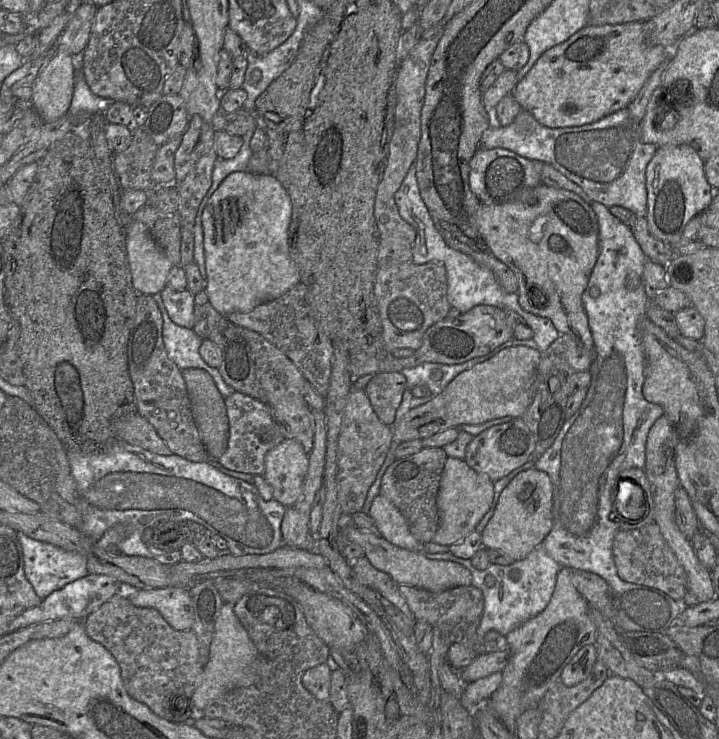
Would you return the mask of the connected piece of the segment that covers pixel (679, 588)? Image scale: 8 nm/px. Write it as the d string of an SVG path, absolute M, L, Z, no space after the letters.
M656 522L619 531L613 542L613 557L618 575L623 580L656 588L683 604L687 592L687 576Z

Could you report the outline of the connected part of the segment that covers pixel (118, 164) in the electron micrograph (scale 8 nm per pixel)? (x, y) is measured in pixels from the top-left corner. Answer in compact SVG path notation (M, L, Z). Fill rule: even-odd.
M131 127L129 147L115 153L113 164L124 190L135 189L149 192L153 189L152 167L158 146L143 127Z

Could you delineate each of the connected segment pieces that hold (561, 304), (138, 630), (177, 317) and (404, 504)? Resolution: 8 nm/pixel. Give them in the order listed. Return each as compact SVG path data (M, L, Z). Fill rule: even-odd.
M542 183L534 189L526 189L524 192L526 193L526 196L531 196L531 200L527 202L514 200L495 204L482 203L476 216L478 231L489 251L514 272L518 282L517 295L521 307L527 312L548 318L560 334L568 334L575 338L593 355L594 359L594 340L589 327L588 317L584 309L582 296L588 286L591 272L595 266L599 254L599 225L597 216L588 202L568 190L554 188Z
M119 594L114 595L81 622L83 622L87 635L93 641L103 645L113 655L120 667L124 687L133 699L145 704L154 714L170 722L191 722L192 701L190 700L187 709L185 700L192 698L204 668L200 661L198 639L192 629L175 630L156 609L137 607L127 597ZM131 634L137 634L147 640L147 647L141 654L131 654L126 650L125 642ZM175 697L178 697L176 706L173 702L170 704L171 699Z
M166 286L160 295L171 320L179 326L192 329L194 324L194 294L188 289L175 291Z
M423 447L416 454L395 459L382 476L380 494L401 512L412 535L424 545L433 541L439 528L437 496L447 458L442 447Z

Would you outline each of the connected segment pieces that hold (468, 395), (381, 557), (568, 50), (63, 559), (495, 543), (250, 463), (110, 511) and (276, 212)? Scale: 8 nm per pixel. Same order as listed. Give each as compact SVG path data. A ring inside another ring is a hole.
M517 345L503 348L488 360L474 365L458 374L439 394L427 403L411 409L400 422L392 427L393 441L399 444L409 440L426 439L449 428L460 428L465 424L481 424L497 418L520 418L532 400L532 385L541 360L541 352L527 346Z
M341 515L339 530L352 543L360 545L364 550L364 556L378 570L387 573L396 584L405 584L431 592L442 592L458 586L471 585L472 575L463 565L446 560L432 560L420 551L411 551L388 542L383 536L366 532L352 523L349 515Z
M646 21L586 25L565 42L545 51L529 72L516 83L512 95L522 109L531 113L543 126L550 128L576 127L596 122L635 99L650 75L671 58L672 48L651 46L646 41Z
M17 532L17 535L23 552L25 577L42 600L52 592L89 574L87 560L84 556L63 550L47 542L32 539L22 532Z
M536 468L519 472L500 493L493 516L481 532L483 546L502 551L515 562L525 559L550 532L553 524L552 507L553 485L548 474Z
M237 391L225 398L225 406L229 422L229 438L227 449L217 460L218 463L229 470L251 475L263 475L266 453L284 440L269 406Z
M115 439L111 441L111 443L101 451L96 451L92 453L78 453L78 452L69 452L67 451L67 456L72 472L72 476L77 485L77 491L79 494L79 502L80 502L80 512L82 516L82 522L79 528L83 534L91 538L93 541L98 541L103 534L110 529L111 527L121 524L124 525L127 529L127 537L117 545L117 551L121 554L126 556L141 556L145 558L154 558L154 552L151 550L150 545L148 546L143 541L143 532L147 528L152 528L154 525L160 522L182 522L182 521L194 521L205 528L211 534L220 535L223 537L228 545L228 550L230 554L234 556L240 556L245 554L266 554L272 552L283 545L282 535L281 535L281 522L283 516L286 512L287 507L279 503L274 498L271 500L264 500L261 495L259 494L258 490L253 484L248 483L239 478L234 478L229 475L224 474L223 472L219 471L215 467L213 467L208 462L192 462L183 457L180 457L176 454L171 455L159 455L148 450L145 450L141 447L131 445L130 443L125 442L121 439Z
M248 170L229 174L208 199L202 213L205 292L218 313L250 312L300 283L289 250L291 213L291 199L278 180Z

